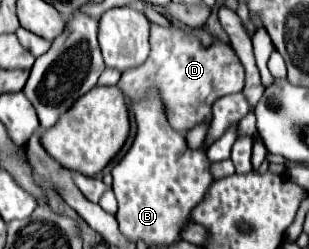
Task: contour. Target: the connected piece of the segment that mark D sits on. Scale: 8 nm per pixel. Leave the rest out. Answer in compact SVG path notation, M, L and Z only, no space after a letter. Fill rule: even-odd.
M151 24L151 54L147 62L139 68L127 70L117 86L123 90L123 94L135 98L135 94L143 94L151 82L159 82L159 90L163 90L165 114L171 126L175 126L179 132L187 132L205 118L211 118L211 104L217 98L241 92L243 80L243 66L227 44L215 40L209 48L203 48L195 36L189 36L175 26L165 28Z

